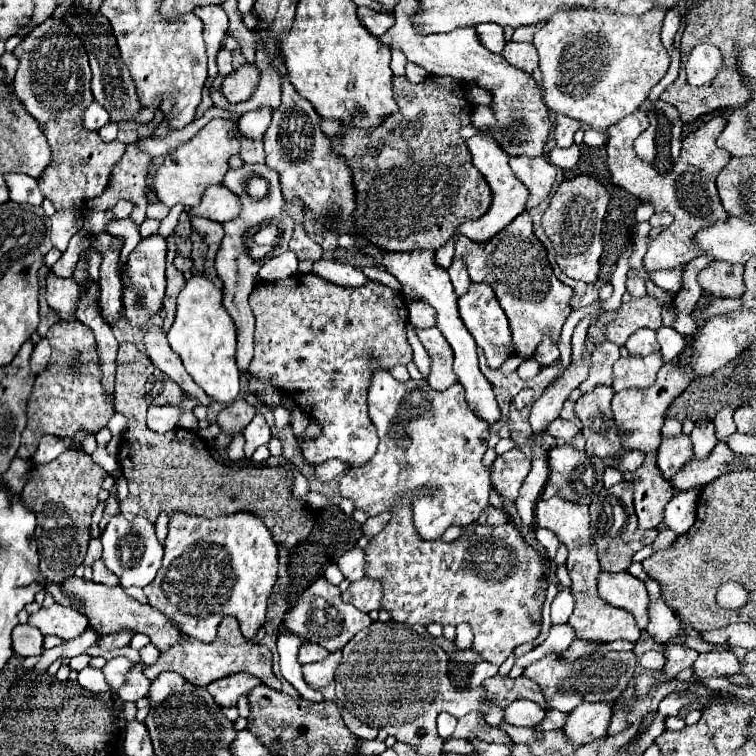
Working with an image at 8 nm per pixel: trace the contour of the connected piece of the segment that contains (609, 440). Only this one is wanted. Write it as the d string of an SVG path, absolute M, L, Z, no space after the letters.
M597 387L595 391L591 393L583 393L581 399L575 403L575 413L577 417L581 419L583 423L583 437L587 441L585 445L585 453L587 455L595 455L599 457L601 461L605 459L611 459L611 463L607 467L613 467L621 473L625 471L633 471L641 465L643 457L641 457L641 451L627 451L623 449L621 445L621 439L619 439L619 431L617 431L617 425L613 421L613 413L611 413L611 399L613 399L613 389L611 387Z

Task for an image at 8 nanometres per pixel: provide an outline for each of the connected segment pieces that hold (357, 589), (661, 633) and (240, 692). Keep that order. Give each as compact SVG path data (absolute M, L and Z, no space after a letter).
M363 577L349 585L347 591L343 591L343 601L355 605L357 609L369 613L373 609L379 609L383 597L381 581L375 581L371 577Z
M645 579L647 593L651 597L651 609L649 609L649 625L647 633L653 637L657 645L665 645L669 639L683 635L685 627L677 617L673 617L673 611L667 609L665 601L659 595L659 583L653 579Z
M233 673L233 675L227 675L223 679L209 683L207 689L221 707L235 707L239 697L249 695L259 685L263 683L249 673Z

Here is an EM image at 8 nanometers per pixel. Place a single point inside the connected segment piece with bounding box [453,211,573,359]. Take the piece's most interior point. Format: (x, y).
(536, 303)

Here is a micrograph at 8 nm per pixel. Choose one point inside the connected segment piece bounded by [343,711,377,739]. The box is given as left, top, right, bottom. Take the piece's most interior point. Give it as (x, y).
(359, 729)

